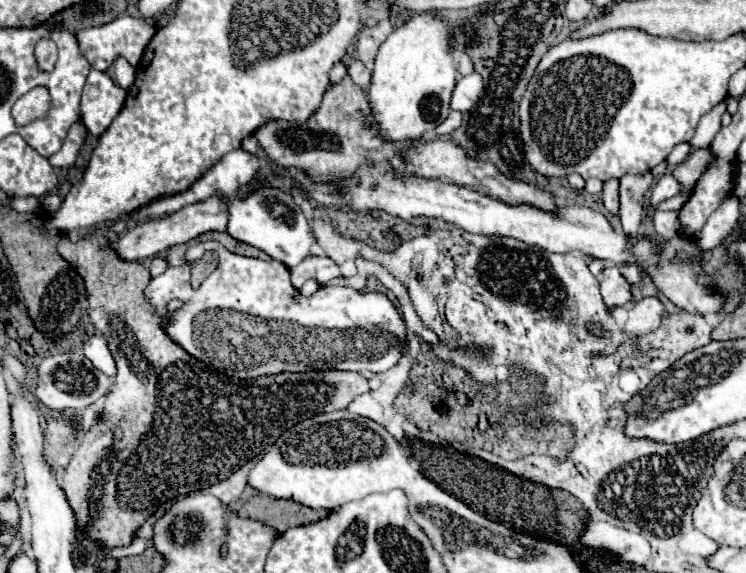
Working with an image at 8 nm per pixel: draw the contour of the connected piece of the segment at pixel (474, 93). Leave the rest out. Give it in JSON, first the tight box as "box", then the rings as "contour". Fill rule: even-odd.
{"box":[450,73,482,113],"contour":[[[470,73],[466,77],[460,77],[456,81],[450,107],[464,113],[480,99],[480,93],[482,93],[482,79],[478,73]]]}

